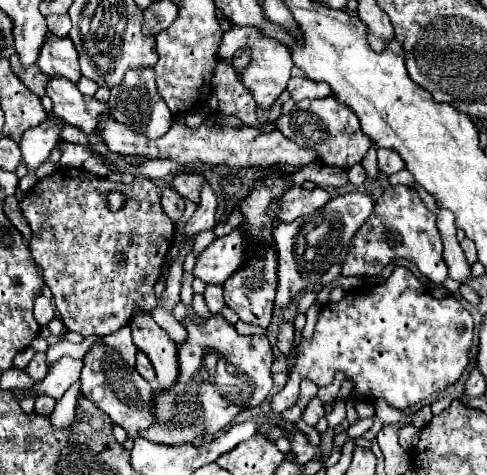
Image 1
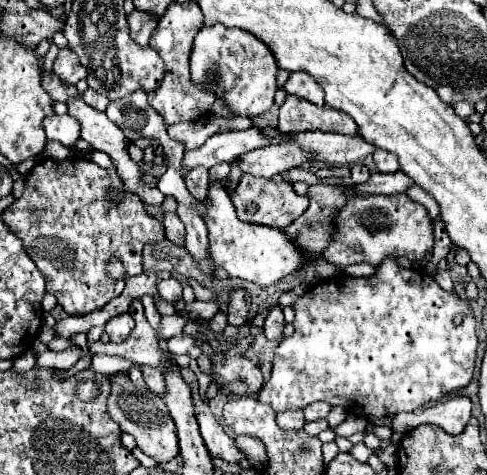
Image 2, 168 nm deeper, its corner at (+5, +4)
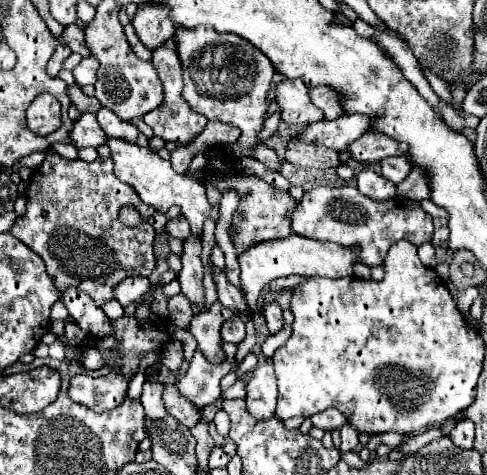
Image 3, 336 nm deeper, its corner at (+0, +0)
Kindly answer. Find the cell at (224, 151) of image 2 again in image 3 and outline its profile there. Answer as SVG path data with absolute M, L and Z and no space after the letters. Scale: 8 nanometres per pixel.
M346 114L336 120L320 120L314 124L308 124L300 138L316 144L324 144L334 150L344 150L352 144L352 140L358 140L364 132L372 128L372 120L366 114Z

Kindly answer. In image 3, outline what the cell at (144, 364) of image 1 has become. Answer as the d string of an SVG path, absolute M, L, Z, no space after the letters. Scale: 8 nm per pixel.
M166 386L162 398L166 404L166 412L170 416L174 416L180 424L184 424L186 428L194 428L200 422L200 412L196 410L196 406L192 402L188 402L186 398L182 398L178 394L176 386Z

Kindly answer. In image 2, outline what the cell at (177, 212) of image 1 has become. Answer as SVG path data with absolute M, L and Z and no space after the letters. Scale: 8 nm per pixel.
M165 212L165 216L163 216L163 226L165 226L165 232L167 232L167 240L183 246L185 228L183 228L183 222L179 220L179 216L173 214L173 212Z

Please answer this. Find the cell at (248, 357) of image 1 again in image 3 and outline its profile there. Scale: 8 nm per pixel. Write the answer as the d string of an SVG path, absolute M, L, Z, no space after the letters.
M272 364L257 365L256 376L252 376L252 382L248 382L248 394L246 394L246 410L258 418L258 420L270 420L276 412L276 376Z

